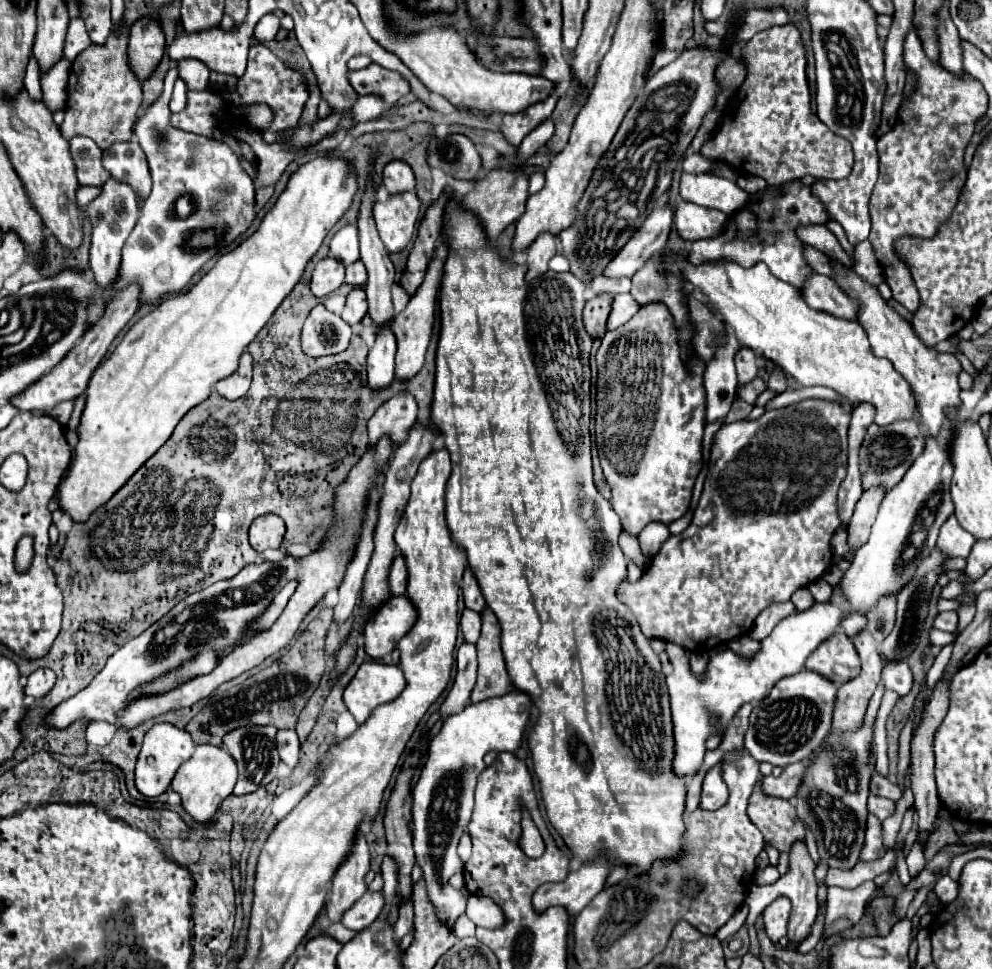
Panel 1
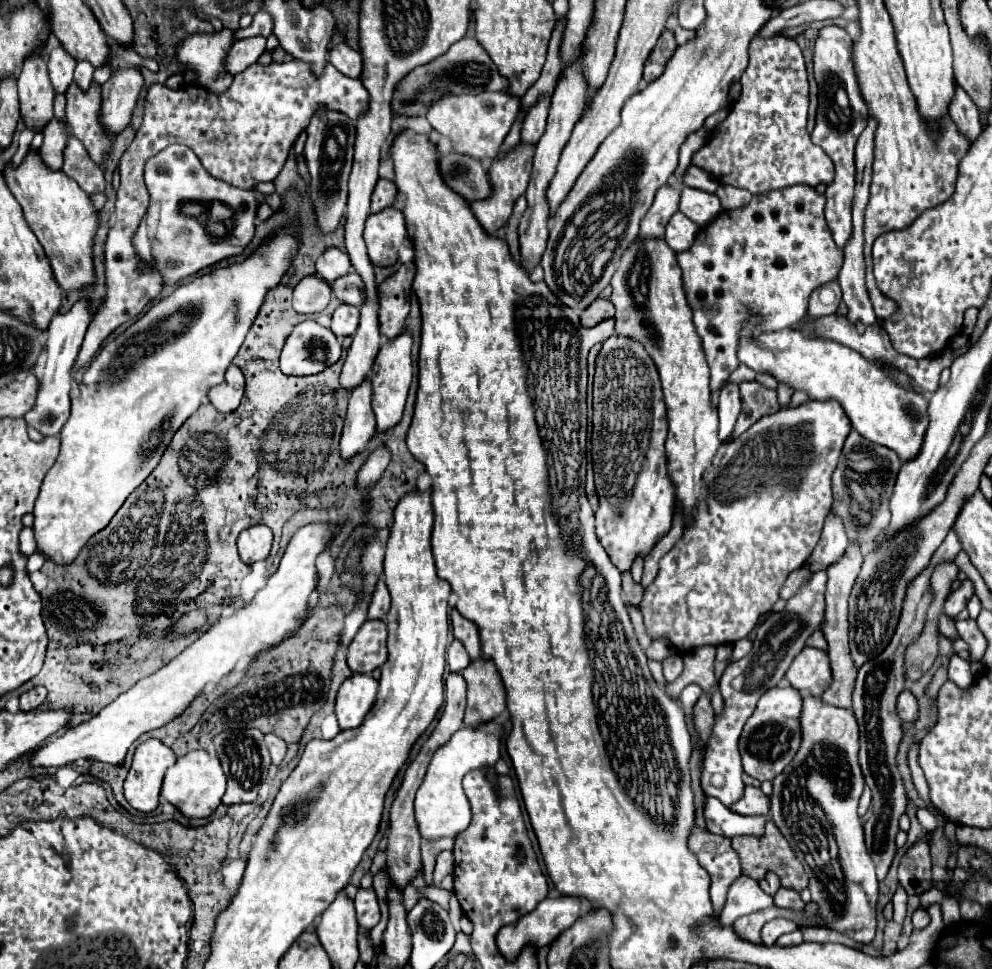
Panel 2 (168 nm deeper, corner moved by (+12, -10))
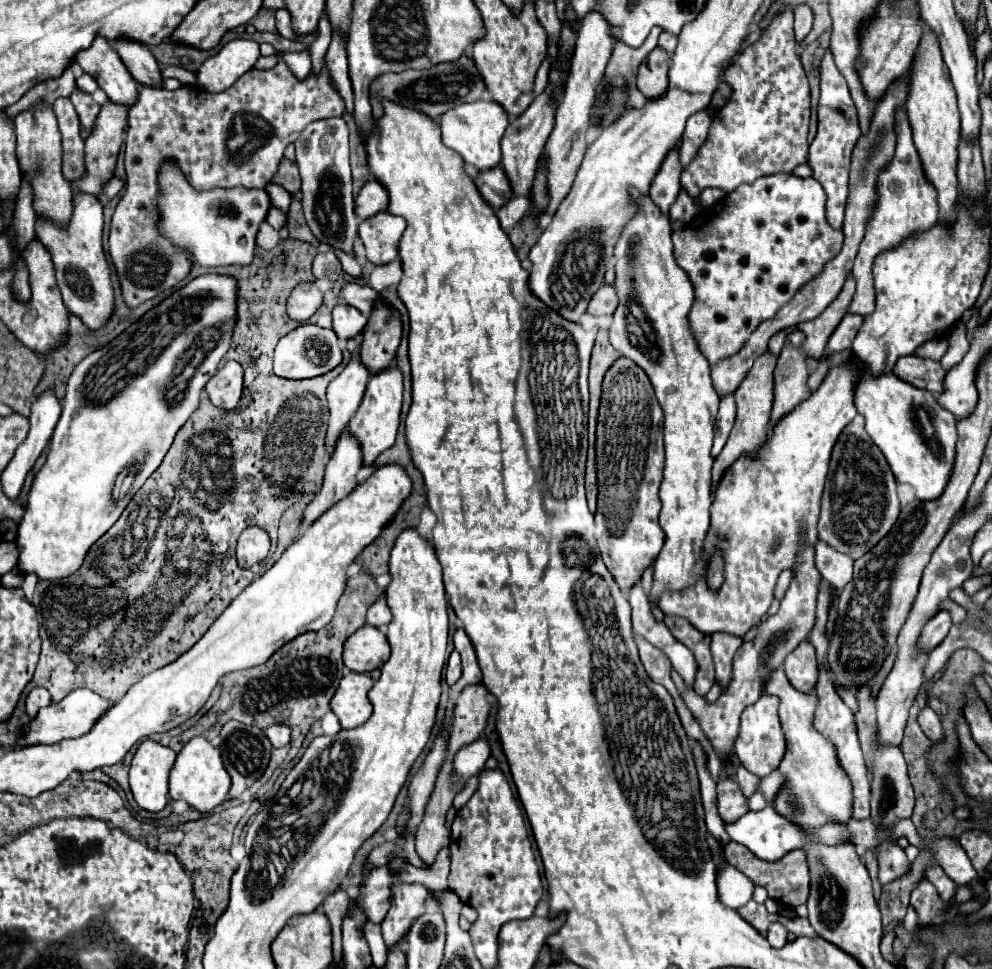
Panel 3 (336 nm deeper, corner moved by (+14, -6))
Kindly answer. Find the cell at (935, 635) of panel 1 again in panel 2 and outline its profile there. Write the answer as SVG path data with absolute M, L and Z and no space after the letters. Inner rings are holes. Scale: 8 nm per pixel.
M952 654L950 662L948 662L948 678L954 684L958 684L960 688L968 688L974 680L974 676L970 672L970 662L962 660L958 654Z

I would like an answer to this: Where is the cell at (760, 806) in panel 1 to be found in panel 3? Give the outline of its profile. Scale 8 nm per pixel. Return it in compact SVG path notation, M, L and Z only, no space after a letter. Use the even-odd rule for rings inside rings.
M730 842L724 846L724 856L732 866L736 866L742 874L746 874L754 882L754 886L766 888L768 896L776 900L780 906L796 908L800 904L806 904L810 892L810 870L806 852L800 850L800 854L788 854L784 856L784 860L780 860L780 864L764 864L764 860L756 860L756 856L752 856L752 852L748 852L742 844Z

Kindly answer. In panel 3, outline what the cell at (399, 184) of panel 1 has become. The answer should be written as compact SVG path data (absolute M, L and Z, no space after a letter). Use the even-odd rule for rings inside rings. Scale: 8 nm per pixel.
M370 180L362 186L362 190L358 192L356 200L354 200L354 212L358 214L360 220L366 220L368 216L374 216L382 210L386 210L388 206L388 192L384 190L384 186L376 180Z

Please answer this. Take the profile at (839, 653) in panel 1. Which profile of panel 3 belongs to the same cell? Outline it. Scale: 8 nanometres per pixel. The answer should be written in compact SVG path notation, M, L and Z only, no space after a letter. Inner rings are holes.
M806 640L800 642L794 652L788 654L788 658L784 660L784 672L796 690L800 692L814 690L818 664L816 664L816 652Z

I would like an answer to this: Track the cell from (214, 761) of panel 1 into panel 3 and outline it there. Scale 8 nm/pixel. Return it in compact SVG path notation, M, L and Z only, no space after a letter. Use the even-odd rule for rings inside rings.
M194 736L178 754L170 772L170 798L184 800L198 812L210 812L220 806L230 790L230 774L222 764L222 754L204 736Z

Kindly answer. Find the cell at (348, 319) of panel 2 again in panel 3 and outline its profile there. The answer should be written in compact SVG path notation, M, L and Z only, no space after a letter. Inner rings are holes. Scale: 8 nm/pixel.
M344 304L334 308L334 332L340 340L350 340L362 334L368 318L364 318L356 308Z

